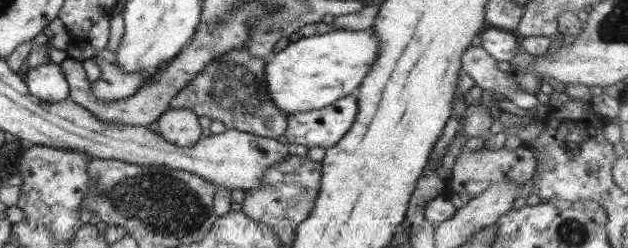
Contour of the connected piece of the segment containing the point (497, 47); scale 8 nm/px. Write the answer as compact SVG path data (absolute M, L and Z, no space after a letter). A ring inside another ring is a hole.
M487 26L481 33L482 48L497 62L511 62L519 52L519 40L514 32Z

